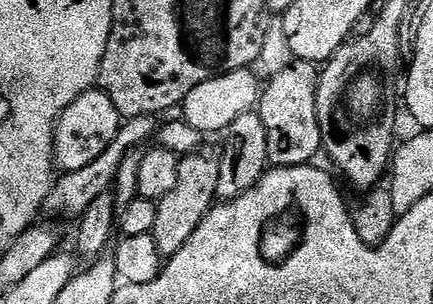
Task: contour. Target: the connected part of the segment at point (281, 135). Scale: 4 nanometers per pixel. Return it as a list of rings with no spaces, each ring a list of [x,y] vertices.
[[[293,59],[289,68],[284,68],[272,81],[263,85],[258,111],[266,126],[269,165],[278,168],[293,168],[299,164],[315,161],[321,151],[320,127],[316,91],[320,81],[317,65],[305,60]]]

